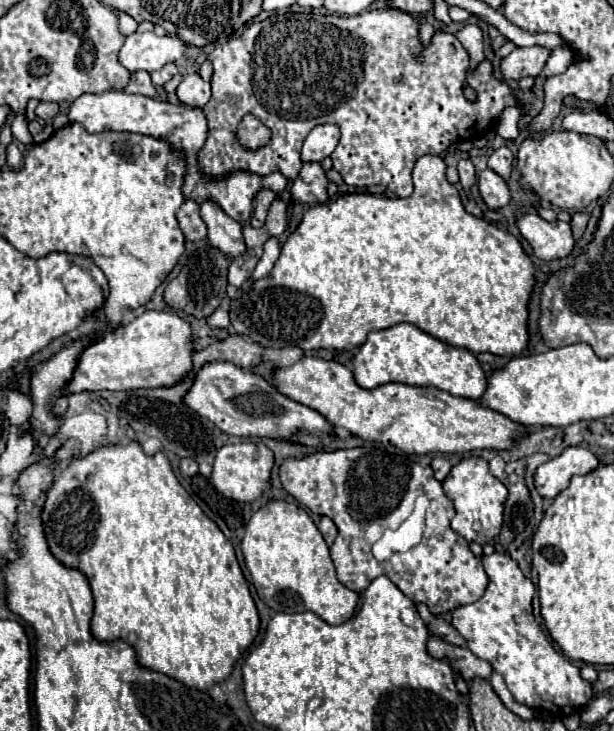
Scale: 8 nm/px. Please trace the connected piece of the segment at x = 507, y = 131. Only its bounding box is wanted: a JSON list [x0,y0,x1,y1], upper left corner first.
[495,106,521,138]

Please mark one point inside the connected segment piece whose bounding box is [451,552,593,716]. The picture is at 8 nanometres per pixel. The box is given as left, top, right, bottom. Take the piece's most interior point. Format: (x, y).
(500, 627)

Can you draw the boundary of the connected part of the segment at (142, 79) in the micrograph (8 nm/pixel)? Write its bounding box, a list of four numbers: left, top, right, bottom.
[123,70,157,98]

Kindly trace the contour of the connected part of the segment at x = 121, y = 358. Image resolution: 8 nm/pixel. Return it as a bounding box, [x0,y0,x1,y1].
[67,310,195,394]

